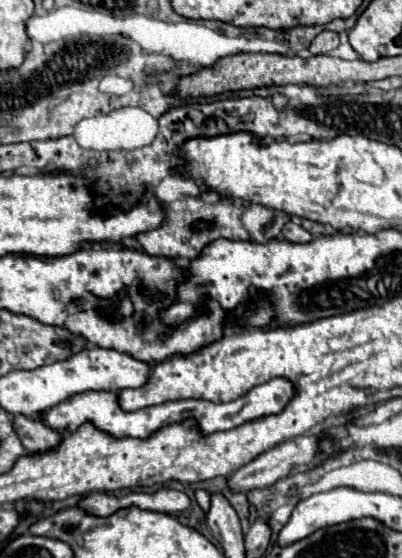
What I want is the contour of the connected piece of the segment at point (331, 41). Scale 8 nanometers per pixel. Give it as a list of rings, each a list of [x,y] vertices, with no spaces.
[[[324,30],[324,32],[320,32],[320,34],[312,40],[310,52],[312,52],[314,56],[318,56],[318,54],[328,54],[328,52],[336,50],[338,46],[340,46],[338,34],[336,34],[336,32],[330,32],[330,30]]]

